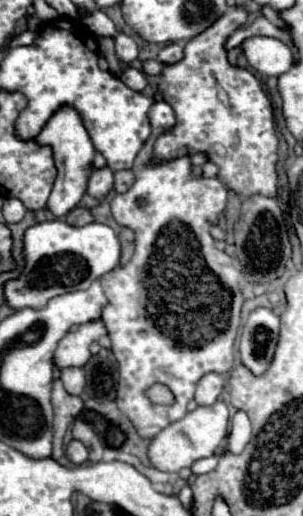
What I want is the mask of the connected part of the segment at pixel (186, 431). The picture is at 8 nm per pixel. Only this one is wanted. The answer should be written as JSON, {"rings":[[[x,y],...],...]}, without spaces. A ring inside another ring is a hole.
{"rings":[[[218,400],[212,406],[198,406],[188,412],[182,420],[166,426],[160,434],[156,434],[148,444],[150,464],[162,472],[180,472],[182,468],[190,468],[196,460],[208,458],[218,452],[228,434],[228,406]]]}

